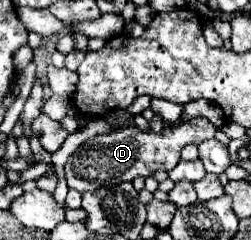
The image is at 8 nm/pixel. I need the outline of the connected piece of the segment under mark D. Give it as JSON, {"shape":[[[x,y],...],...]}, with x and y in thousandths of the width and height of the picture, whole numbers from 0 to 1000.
{"shape":[[[769,492],[713,525],[665,525],[641,558],[610,542],[570,550],[546,525],[490,525],[434,558],[394,558],[339,583],[307,633],[291,633],[259,683],[267,767],[275,783],[339,808],[355,792],[386,792],[402,775],[442,775],[474,758],[522,758],[546,733],[610,733],[633,708],[689,708],[705,692],[729,608],[801,600],[825,575],[857,575],[865,533],[825,492]]]}

